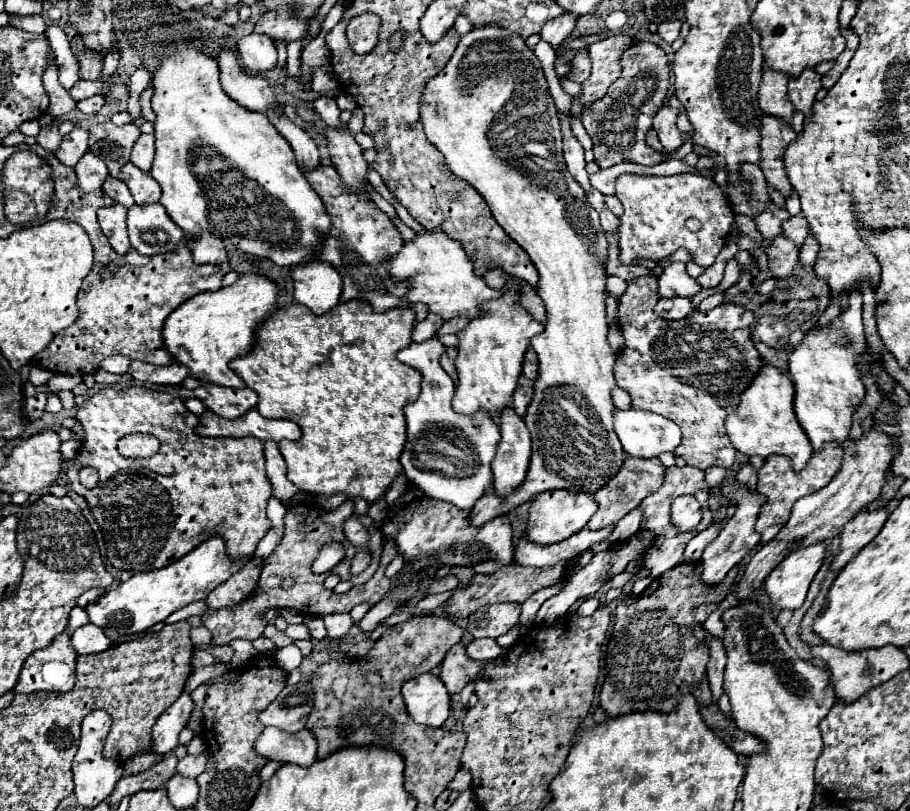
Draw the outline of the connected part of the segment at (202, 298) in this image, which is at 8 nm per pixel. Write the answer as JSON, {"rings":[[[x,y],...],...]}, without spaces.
{"rings":[[[255,273],[241,275],[229,287],[221,287],[215,293],[199,293],[179,305],[165,321],[163,341],[175,361],[187,365],[193,377],[225,387],[243,387],[245,383],[235,375],[229,363],[251,353],[257,341],[255,329],[275,311],[277,297],[279,285],[269,277]]]}

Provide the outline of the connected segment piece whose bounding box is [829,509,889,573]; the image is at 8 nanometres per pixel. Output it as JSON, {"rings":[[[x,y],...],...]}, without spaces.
{"rings":[[[875,509],[875,511],[861,511],[857,513],[841,531],[841,545],[839,545],[839,553],[831,559],[829,569],[839,573],[869,541],[873,541],[873,537],[881,531],[881,527],[885,525],[889,513],[887,509]]]}

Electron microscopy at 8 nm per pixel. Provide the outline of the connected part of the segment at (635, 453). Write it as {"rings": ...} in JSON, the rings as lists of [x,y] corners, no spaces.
{"rings":[[[617,409],[613,425],[623,451],[631,457],[657,457],[663,451],[675,451],[681,441],[679,425],[651,411]]]}

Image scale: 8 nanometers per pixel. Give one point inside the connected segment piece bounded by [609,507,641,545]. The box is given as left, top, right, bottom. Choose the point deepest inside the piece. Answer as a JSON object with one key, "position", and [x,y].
{"position":[629,525]}

